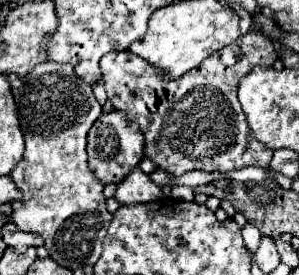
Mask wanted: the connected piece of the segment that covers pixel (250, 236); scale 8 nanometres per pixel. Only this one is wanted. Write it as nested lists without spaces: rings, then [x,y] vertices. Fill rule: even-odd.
[[[247,223],[241,233],[243,233],[243,239],[245,239],[245,247],[247,247],[251,253],[255,253],[255,251],[259,249],[259,241],[261,241],[259,229],[255,229],[255,225]]]

